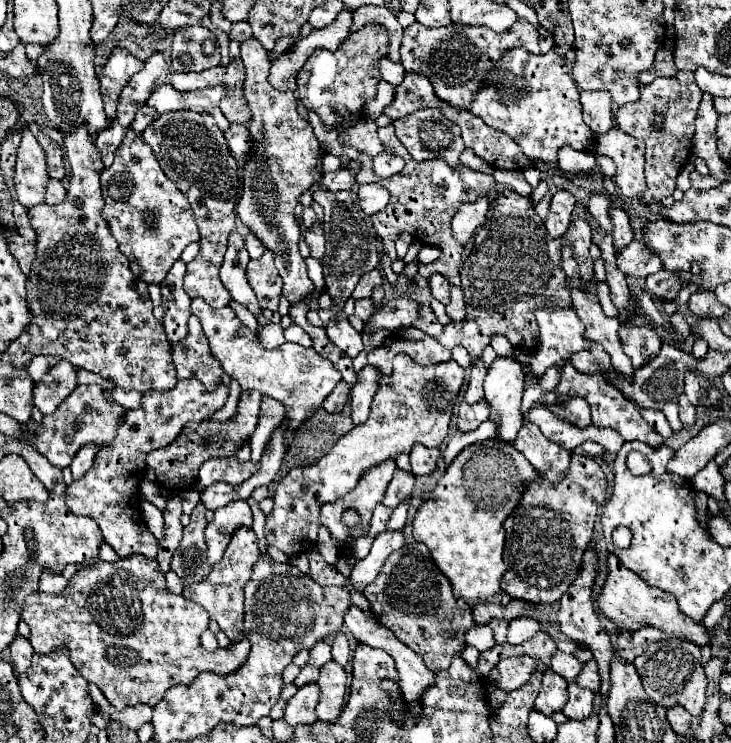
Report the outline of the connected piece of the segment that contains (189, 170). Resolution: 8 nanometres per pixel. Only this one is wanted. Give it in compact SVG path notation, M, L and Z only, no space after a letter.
M165 112L161 114L145 132L145 142L151 146L155 158L159 160L165 176L177 184L177 188L187 196L195 222L201 234L199 254L187 264L183 288L191 298L203 298L209 306L227 306L231 296L219 280L219 266L225 256L227 236L235 228L235 206L239 200L237 184L237 162L229 156L223 132L217 128L209 114L197 112Z

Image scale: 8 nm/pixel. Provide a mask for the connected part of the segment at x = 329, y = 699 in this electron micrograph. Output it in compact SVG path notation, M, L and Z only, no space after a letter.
M327 662L321 668L319 676L321 700L317 704L317 718L329 724L335 724L341 708L343 708L343 694L345 694L345 670L337 662Z

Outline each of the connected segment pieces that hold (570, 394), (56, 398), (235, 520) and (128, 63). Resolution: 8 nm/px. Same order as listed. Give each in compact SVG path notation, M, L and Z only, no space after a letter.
M567 362L567 364L563 364L561 370L559 370L559 384L557 384L555 390L557 390L557 402L567 402L567 400L577 398L577 396L579 396L579 398L585 398L587 404L591 406L593 424L603 426L603 428L607 426L607 428L617 430L617 432L623 436L623 440L627 440L627 442L639 440L639 442L653 444L653 446L657 446L657 444L663 442L663 438L661 438L657 432L653 432L653 428L649 428L649 424L641 418L639 408L637 408L631 400L627 400L619 390L615 390L609 382L605 382L601 374L583 374L583 372L575 370L575 368Z
M61 360L43 376L41 382L37 382L33 402L43 414L53 414L59 408L59 404L75 390L77 370L77 366L69 364L67 360Z
M237 500L233 504L227 504L225 508L215 510L215 518L205 528L209 564L217 564L223 558L223 552L235 530L251 528L251 524L253 516L245 500Z
M115 48L113 54L109 56L107 64L103 66L99 74L99 84L101 84L101 96L103 96L103 108L105 116L117 116L117 104L119 104L119 94L127 86L133 74L137 74L145 62L137 60L133 54L129 54L125 48Z

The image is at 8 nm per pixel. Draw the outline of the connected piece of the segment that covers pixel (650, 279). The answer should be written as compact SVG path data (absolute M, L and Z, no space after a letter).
M667 270L647 276L647 290L661 300L673 300L677 292L681 290L681 284L683 284L681 276L677 276L675 272L667 272Z

